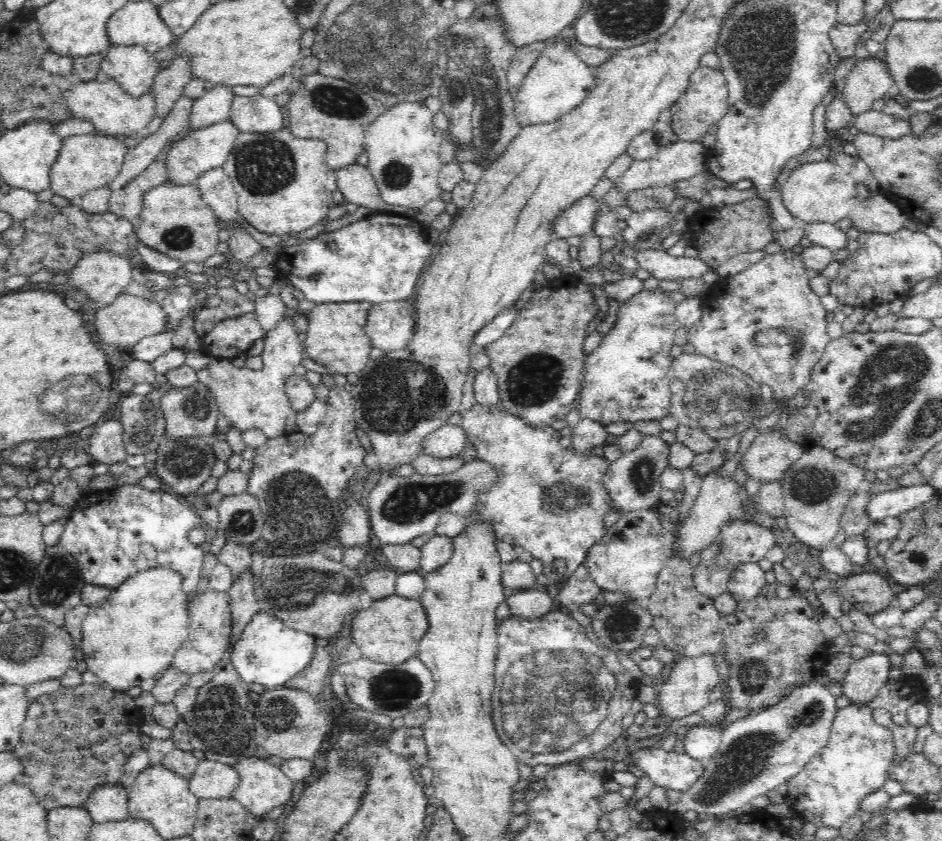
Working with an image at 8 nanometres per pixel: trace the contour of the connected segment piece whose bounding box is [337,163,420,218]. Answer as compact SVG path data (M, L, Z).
M357 163L337 170L337 189L350 204L368 208L372 213L388 212L415 218L420 212L413 208L394 206L384 201L372 173L366 166Z

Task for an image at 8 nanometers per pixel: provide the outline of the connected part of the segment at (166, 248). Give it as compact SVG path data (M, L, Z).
M164 182L162 186L146 192L135 233L143 246L174 261L203 263L217 252L216 247L220 244L219 224L194 184L171 186L169 182Z

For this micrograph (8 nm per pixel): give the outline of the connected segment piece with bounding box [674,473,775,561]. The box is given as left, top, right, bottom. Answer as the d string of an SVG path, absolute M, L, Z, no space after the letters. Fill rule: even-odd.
M713 473L702 480L700 497L694 502L690 514L684 518L684 522L677 530L677 541L674 546L675 556L689 561L694 554L704 552L706 548L714 544L714 540L719 538L721 526L732 520L751 520L754 524L774 529L774 518L758 511L756 500L748 496L746 490L738 485L734 478Z

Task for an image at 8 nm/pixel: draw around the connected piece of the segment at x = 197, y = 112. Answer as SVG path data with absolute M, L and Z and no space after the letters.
M216 86L212 92L208 92L202 98L193 102L188 130L198 130L198 128L208 128L212 124L229 120L230 108L235 95L232 89L224 86Z

